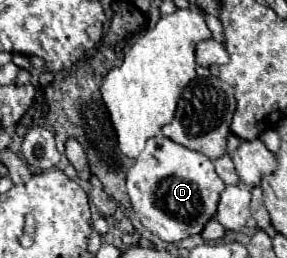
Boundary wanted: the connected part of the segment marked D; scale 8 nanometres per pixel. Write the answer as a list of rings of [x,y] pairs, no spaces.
[[[153,136],[127,172],[127,192],[141,224],[165,242],[179,242],[187,236],[201,234],[205,224],[215,216],[219,196],[225,190],[213,162],[165,136]]]

